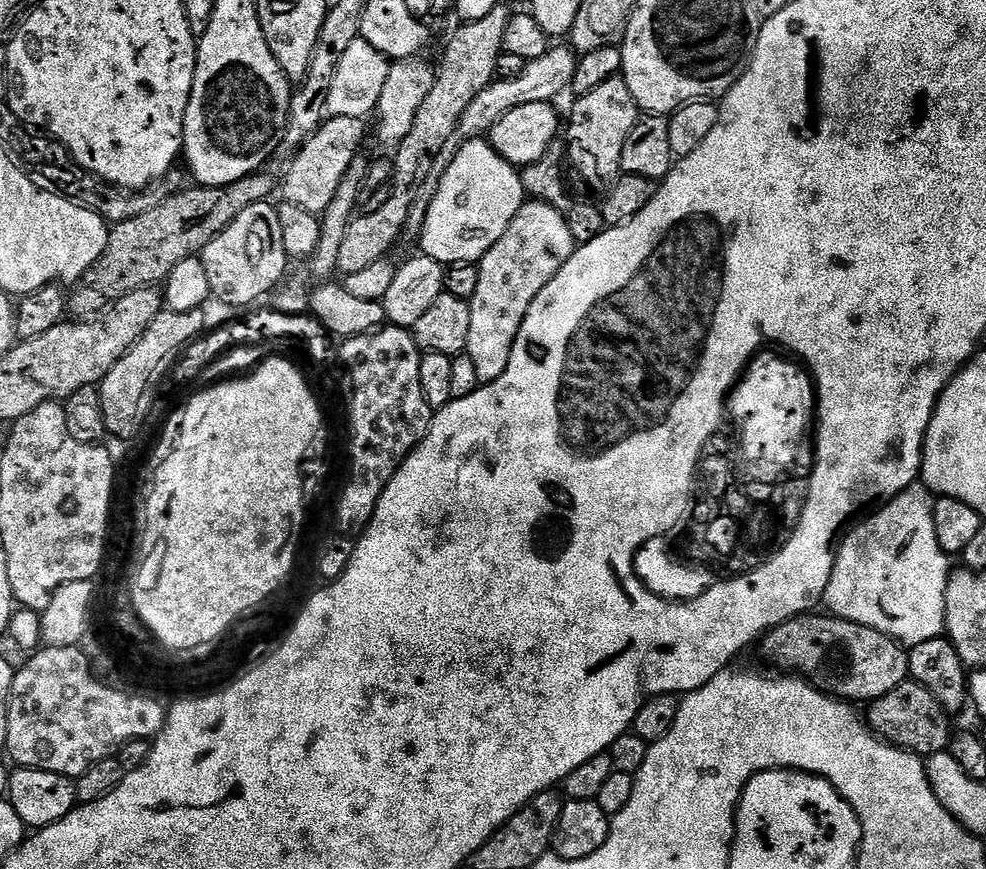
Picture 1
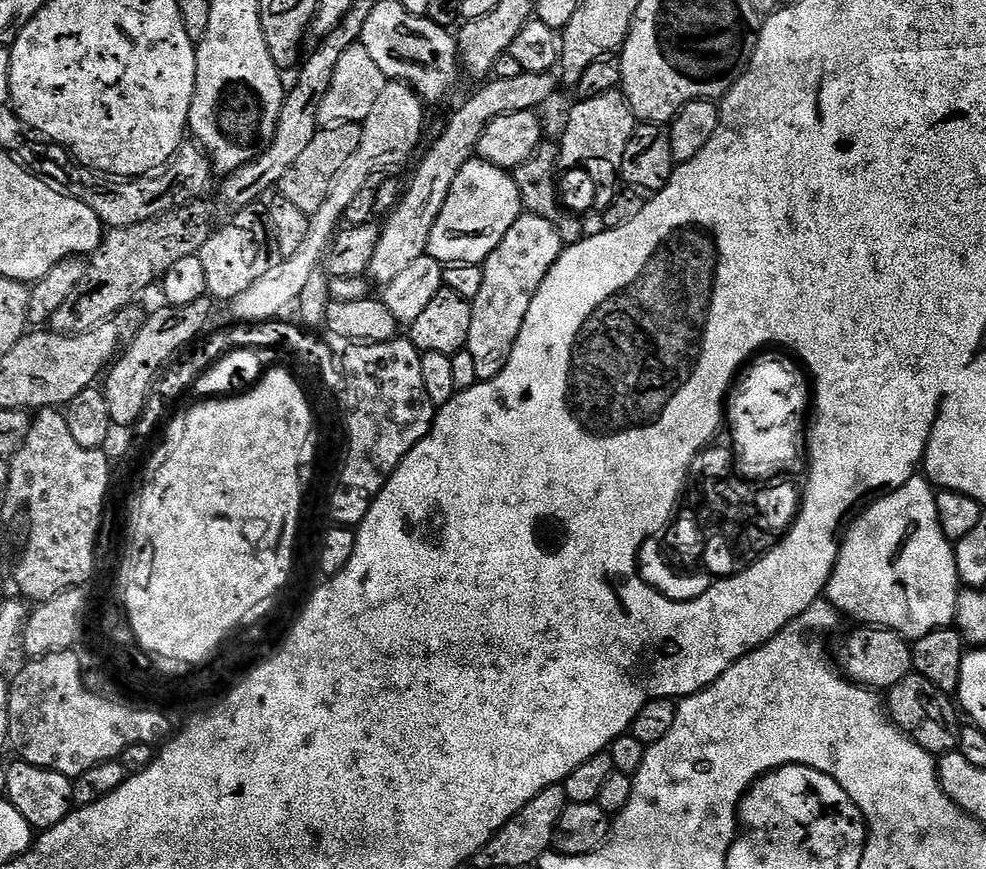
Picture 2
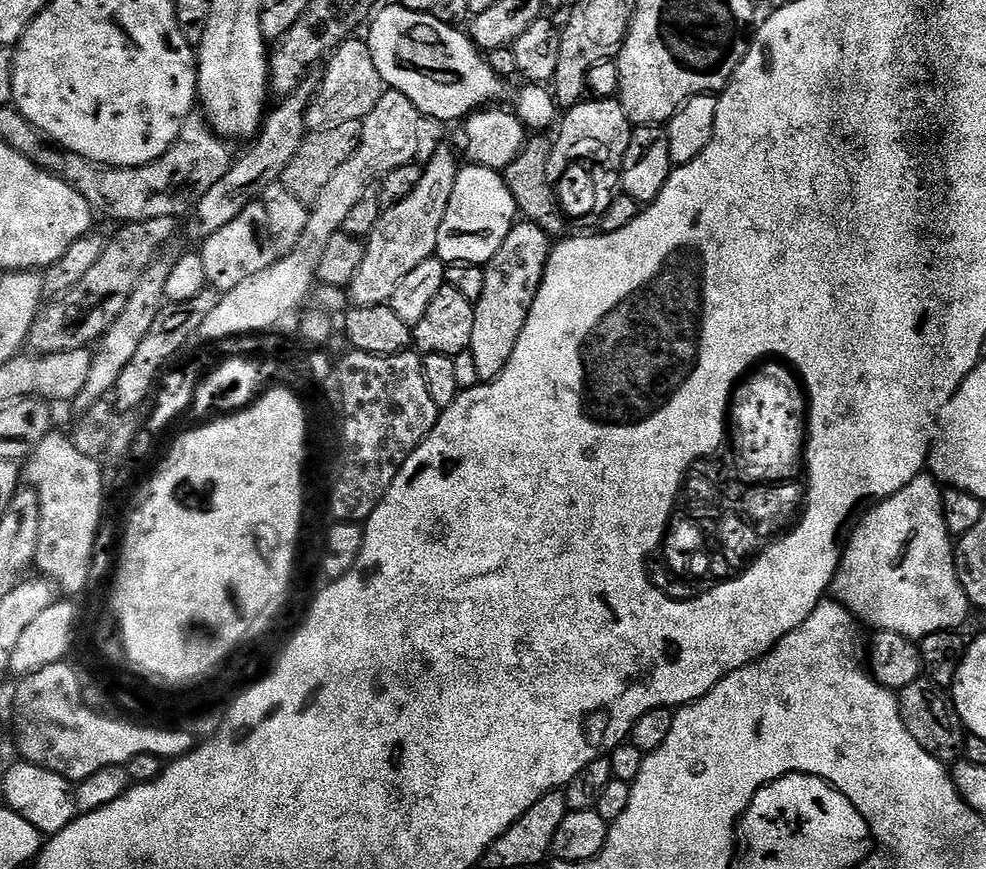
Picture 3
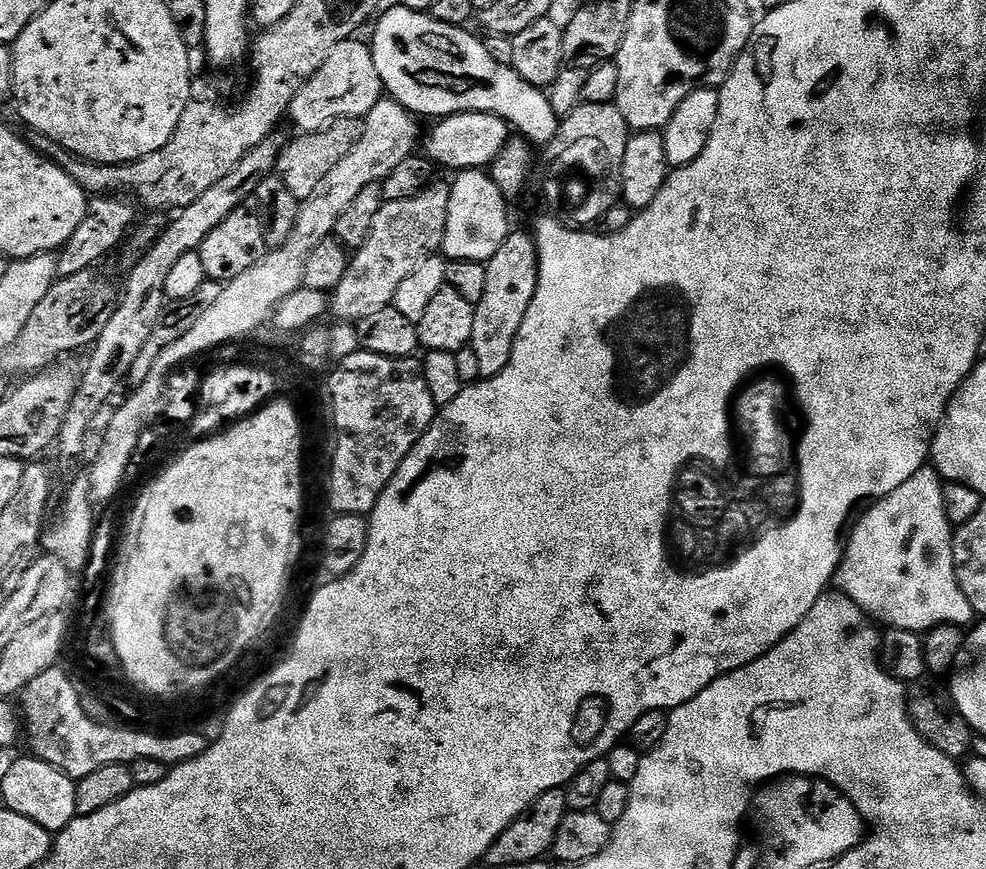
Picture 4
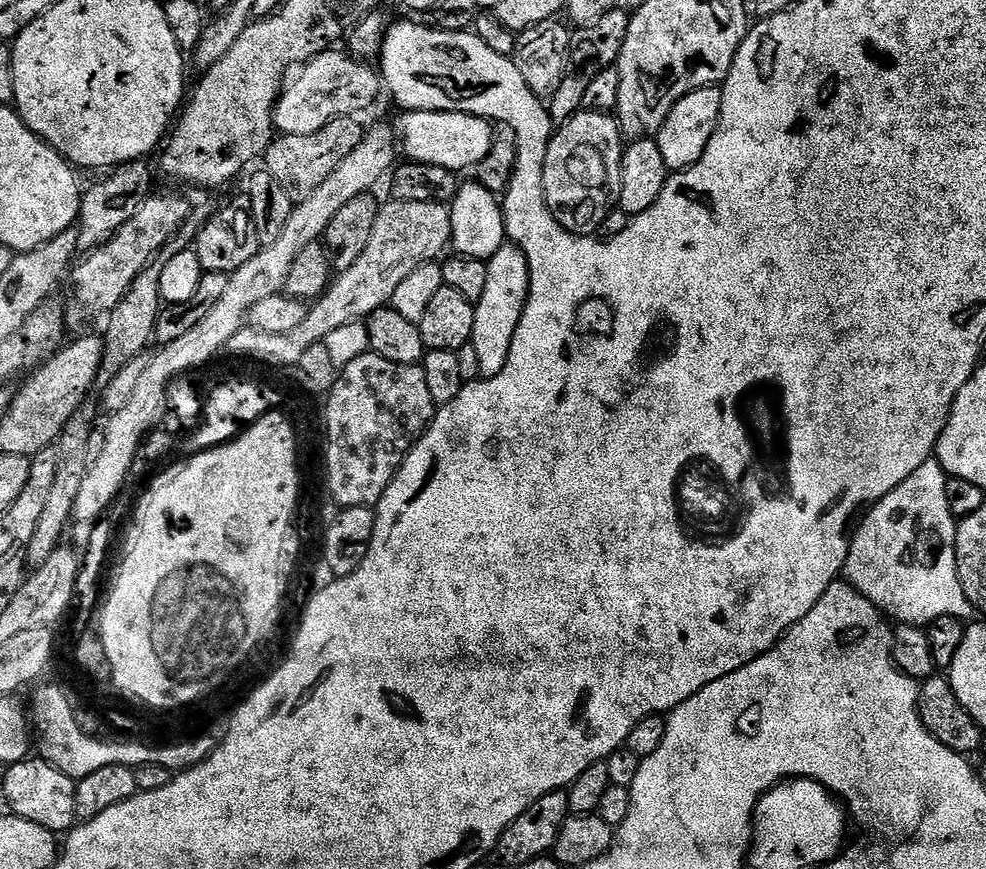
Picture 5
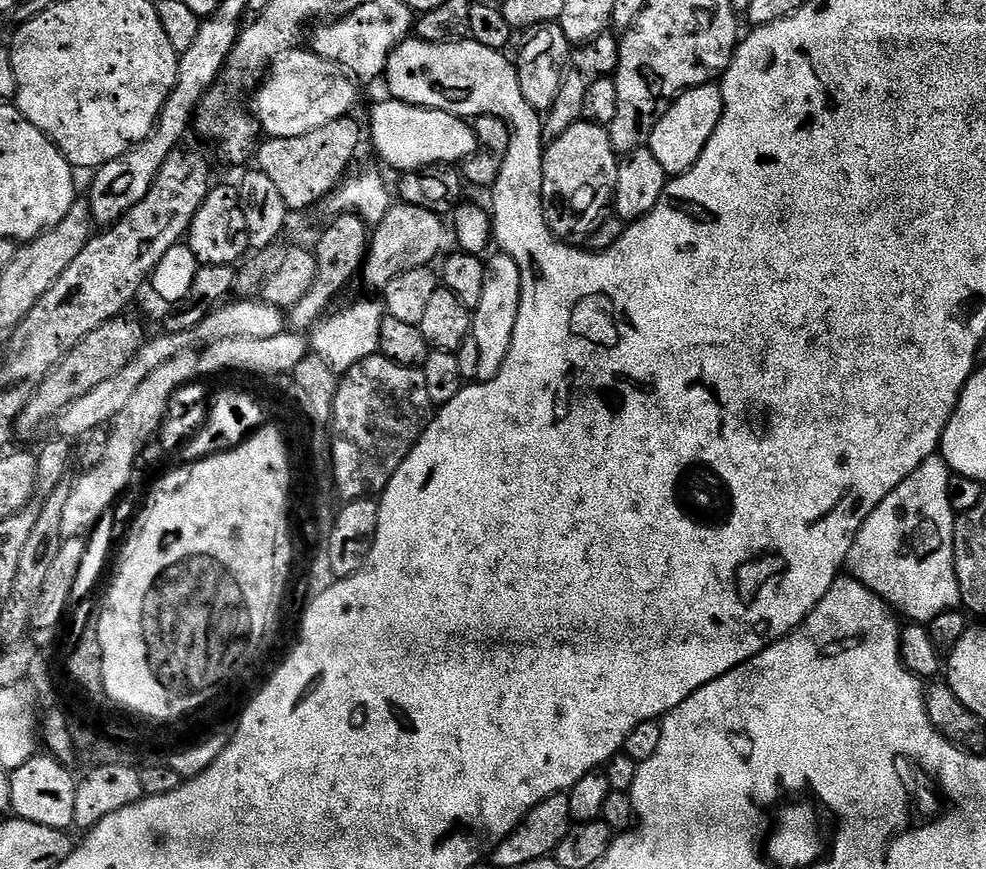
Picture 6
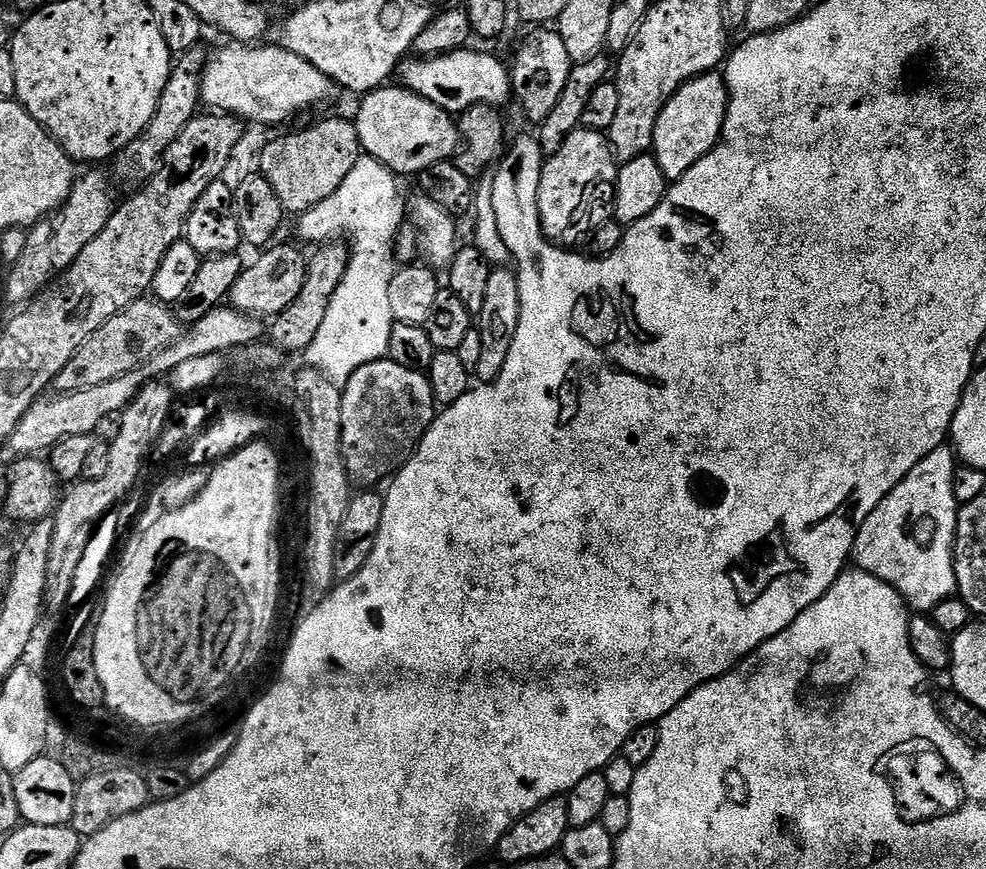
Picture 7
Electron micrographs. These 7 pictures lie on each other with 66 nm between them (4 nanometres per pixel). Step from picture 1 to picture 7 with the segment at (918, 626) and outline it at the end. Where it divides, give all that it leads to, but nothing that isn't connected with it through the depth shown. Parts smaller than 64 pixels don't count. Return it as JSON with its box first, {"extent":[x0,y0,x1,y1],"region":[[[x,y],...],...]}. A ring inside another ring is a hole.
{"extent":[851,446,958,614],"region":[[[945,446],[934,450],[930,454],[926,454],[926,458],[922,458],[922,462],[918,462],[918,466],[914,466],[914,470],[910,470],[910,474],[906,474],[906,478],[902,478],[902,482],[898,482],[898,486],[894,486],[894,490],[890,490],[890,494],[886,498],[882,498],[882,502],[878,502],[878,506],[874,510],[874,514],[870,514],[870,518],[866,518],[866,522],[862,522],[862,526],[856,529],[856,545],[852,547],[851,559],[856,560],[855,567],[861,572],[878,578],[882,582],[886,582],[894,588],[904,599],[905,605],[913,613],[930,614],[942,602],[953,599],[957,595],[956,587],[956,561],[954,559],[954,549],[956,547],[956,513],[958,505],[954,498],[954,474],[958,467],[958,457],[951,447]]]}

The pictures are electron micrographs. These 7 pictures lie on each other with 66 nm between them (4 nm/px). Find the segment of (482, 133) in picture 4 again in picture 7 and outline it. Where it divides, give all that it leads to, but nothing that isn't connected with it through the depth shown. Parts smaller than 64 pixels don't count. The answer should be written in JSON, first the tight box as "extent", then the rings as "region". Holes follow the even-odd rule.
{"extent":[354,86,462,178],"region":[[[381,86],[361,99],[364,101],[354,115],[361,149],[400,178],[415,177],[430,166],[452,160],[462,143],[453,113],[403,86],[392,87]]]}

